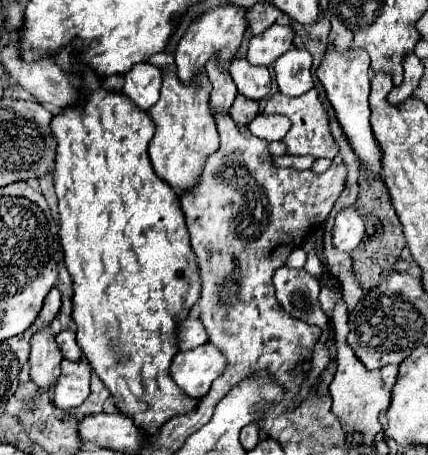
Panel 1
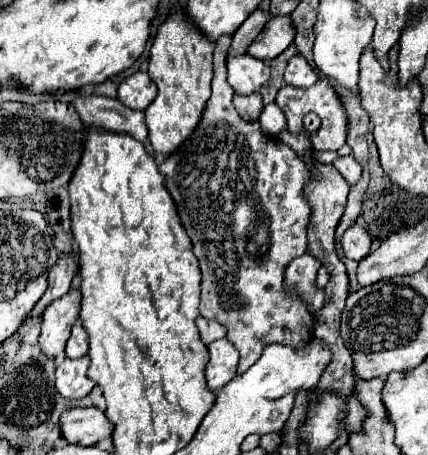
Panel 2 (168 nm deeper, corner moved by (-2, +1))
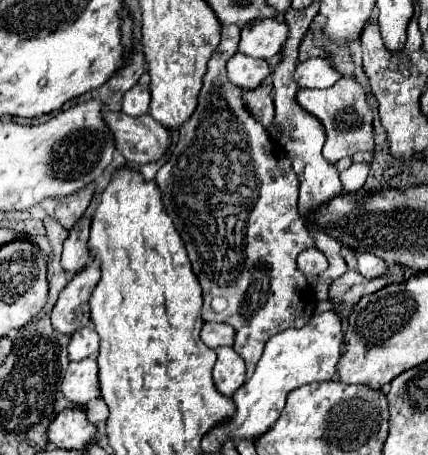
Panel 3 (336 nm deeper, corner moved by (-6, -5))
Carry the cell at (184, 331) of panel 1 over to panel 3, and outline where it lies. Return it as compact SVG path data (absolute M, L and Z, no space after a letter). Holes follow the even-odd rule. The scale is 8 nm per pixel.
M204 323L202 327L202 341L210 349L216 349L220 345L232 345L236 331L230 325L222 323Z

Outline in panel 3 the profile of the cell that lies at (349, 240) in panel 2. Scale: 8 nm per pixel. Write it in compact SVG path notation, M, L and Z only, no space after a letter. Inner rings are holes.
M356 251L356 259L358 259L358 271L364 277L374 279L374 277L380 277L386 271L386 263L370 251Z

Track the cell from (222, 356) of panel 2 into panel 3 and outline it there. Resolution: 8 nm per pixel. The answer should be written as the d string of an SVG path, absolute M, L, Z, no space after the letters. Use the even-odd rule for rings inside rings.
M218 347L216 353L218 361L214 365L214 385L222 395L232 397L232 393L244 383L244 361L232 347Z

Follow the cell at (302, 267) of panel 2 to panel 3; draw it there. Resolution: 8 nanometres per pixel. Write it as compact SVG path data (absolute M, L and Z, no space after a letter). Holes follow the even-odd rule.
M308 249L298 255L298 271L304 275L320 275L326 271L328 259L318 251L318 249Z

